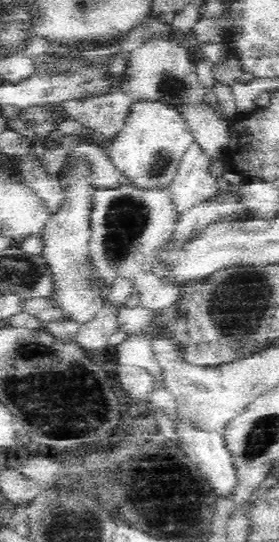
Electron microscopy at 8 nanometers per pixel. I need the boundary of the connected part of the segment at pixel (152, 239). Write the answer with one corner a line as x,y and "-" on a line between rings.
135,183
109,189
98,189
93,196
93,212
91,213
91,237
88,244
90,258
96,268
97,277
105,281
112,281
116,276
126,276
133,279
135,290
139,290
142,306
160,312
174,306
181,301
180,287
170,287
166,281
155,278
146,273
154,263
154,252
162,243
169,242
176,230
179,218
177,203
173,201
170,187
143,188

